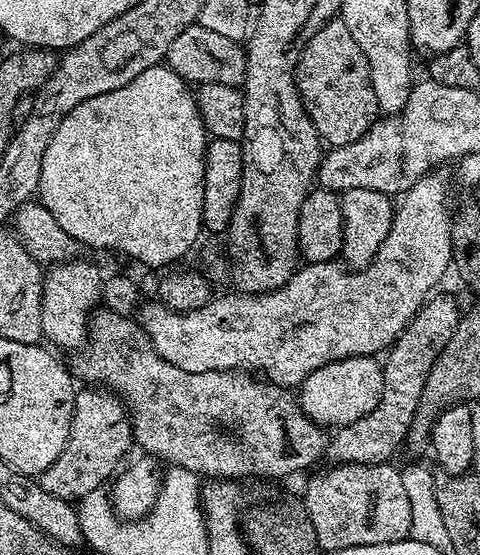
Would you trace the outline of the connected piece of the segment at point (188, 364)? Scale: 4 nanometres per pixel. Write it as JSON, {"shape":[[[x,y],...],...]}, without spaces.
{"shape":[[[441,173],[424,175],[419,181],[415,181],[415,185],[411,185],[409,191],[404,192],[400,196],[393,213],[393,224],[387,233],[387,241],[383,241],[383,245],[379,245],[379,253],[375,253],[373,260],[365,267],[350,269],[348,266],[342,265],[337,261],[331,263],[305,263],[304,265],[298,266],[297,271],[279,289],[269,291],[265,295],[232,293],[233,295],[225,295],[222,299],[213,297],[210,298],[208,303],[201,306],[199,310],[179,312],[171,310],[160,301],[154,301],[154,303],[147,305],[145,303],[144,307],[140,310],[139,321],[145,331],[152,337],[152,344],[155,345],[156,352],[165,361],[171,362],[171,365],[176,365],[179,369],[186,370],[189,373],[230,371],[244,367],[248,367],[253,371],[256,371],[255,369],[263,369],[263,372],[261,372],[262,376],[268,382],[276,383],[278,386],[286,389],[293,389],[300,386],[304,379],[315,371],[315,369],[329,364],[329,362],[349,358],[349,356],[372,356],[378,354],[377,351],[381,349],[382,351],[386,350],[389,346],[392,346],[393,340],[406,329],[410,320],[416,315],[417,310],[425,304],[427,296],[434,290],[432,287],[444,277],[445,270],[447,272],[450,270],[453,262],[451,229],[453,228],[454,212],[452,210],[445,211],[445,179],[443,176],[437,174]]]}

